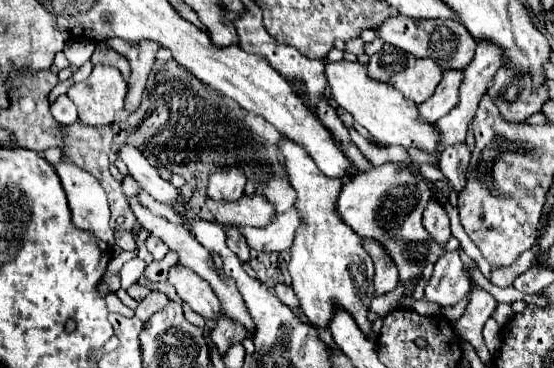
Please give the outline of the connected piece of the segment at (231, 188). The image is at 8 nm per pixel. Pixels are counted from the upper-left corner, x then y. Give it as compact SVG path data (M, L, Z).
M229 170L229 172L217 172L209 178L207 194L213 200L227 200L235 202L243 196L245 188L245 176L239 170Z

